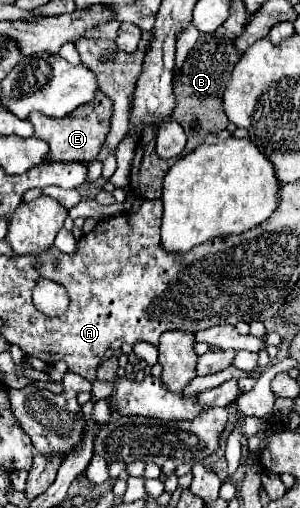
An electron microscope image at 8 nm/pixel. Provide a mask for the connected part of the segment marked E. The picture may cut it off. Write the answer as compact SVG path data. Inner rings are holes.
M99 91L99 95L93 101L77 107L77 111L73 111L71 115L65 115L63 119L53 119L53 117L41 115L37 111L31 113L29 121L35 127L35 137L43 139L49 145L47 163L55 163L55 161L79 161L79 163L93 161L99 155L99 151L105 143L105 137L109 133L111 107L113 107L113 101Z

